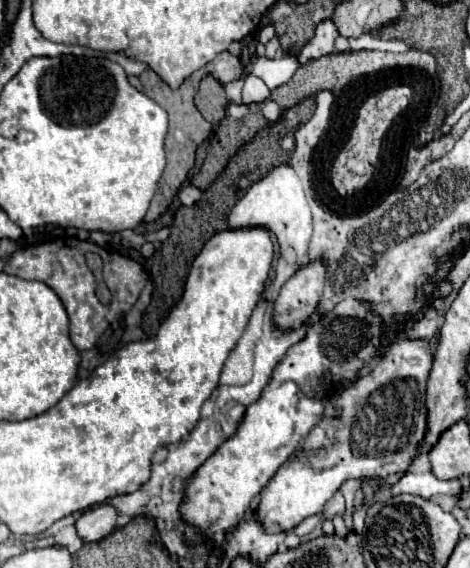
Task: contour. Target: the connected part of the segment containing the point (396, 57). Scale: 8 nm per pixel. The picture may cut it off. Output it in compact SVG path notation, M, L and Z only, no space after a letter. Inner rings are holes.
M408 49L406 53L384 53L384 51L350 51L350 53L332 53L332 55L326 55L326 57L320 57L320 59L312 59L308 61L306 65L302 65L292 81L288 81L284 87L280 87L278 91L272 93L272 99L280 101L280 105L284 109L296 105L298 101L302 101L304 97L308 95L316 95L320 91L332 91L334 95L338 95L346 83L350 83L354 77L362 77L362 75L368 75L368 73L376 73L380 69L386 69L386 67L418 67L418 69L424 69L428 71L430 75L436 73L436 57L428 51L418 51L418 49Z

